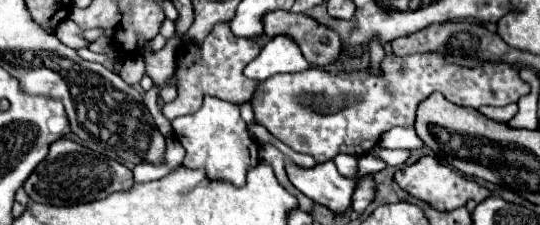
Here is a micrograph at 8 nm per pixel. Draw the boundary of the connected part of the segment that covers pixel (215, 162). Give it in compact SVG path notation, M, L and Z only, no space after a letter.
M205 96L203 106L195 114L175 118L171 126L177 140L187 150L183 166L205 168L207 176L213 180L229 180L235 186L243 186L247 170L259 164L259 144L249 136L249 128L243 122L237 104Z

